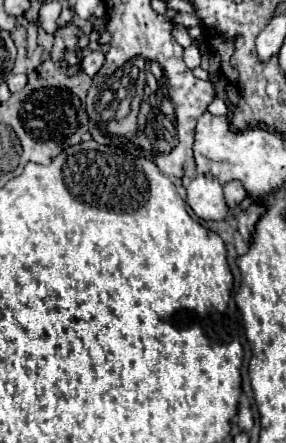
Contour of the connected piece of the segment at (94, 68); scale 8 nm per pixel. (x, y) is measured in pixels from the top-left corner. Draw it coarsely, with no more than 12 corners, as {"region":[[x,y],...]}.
{"region":[[90,52],[82,60],[88,76],[94,76],[104,64],[102,52]]}

